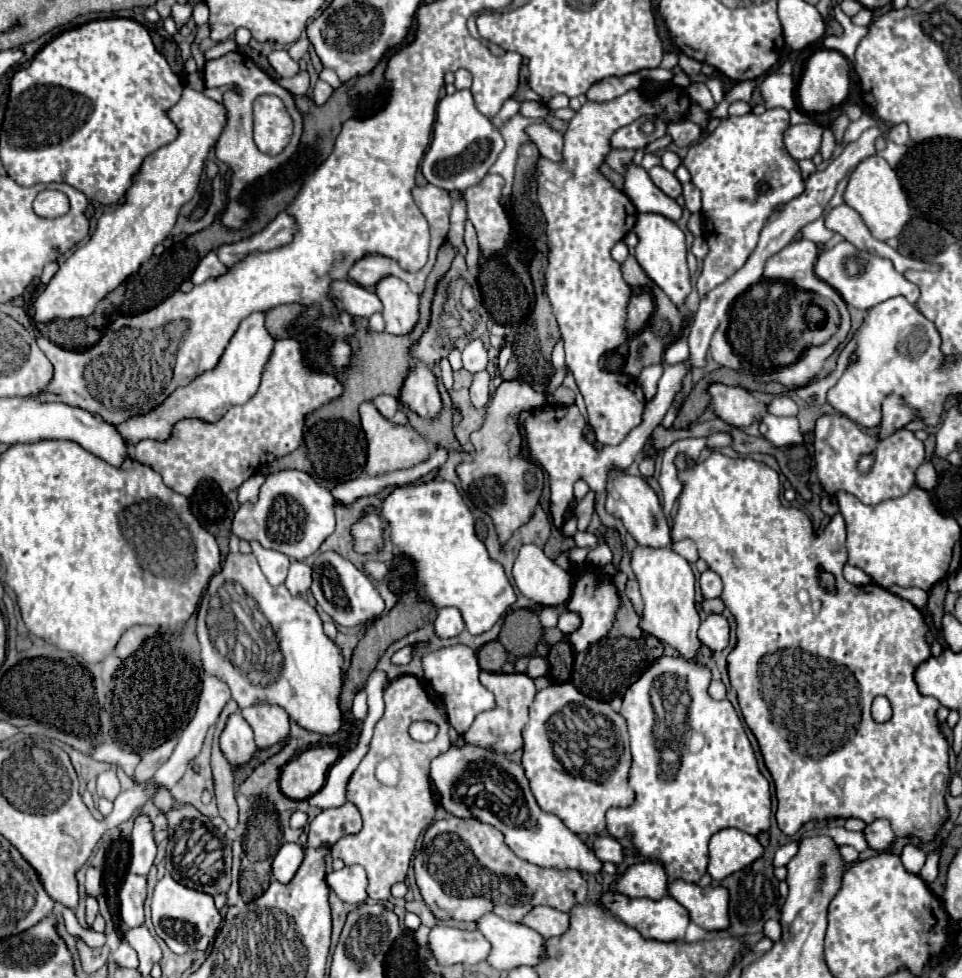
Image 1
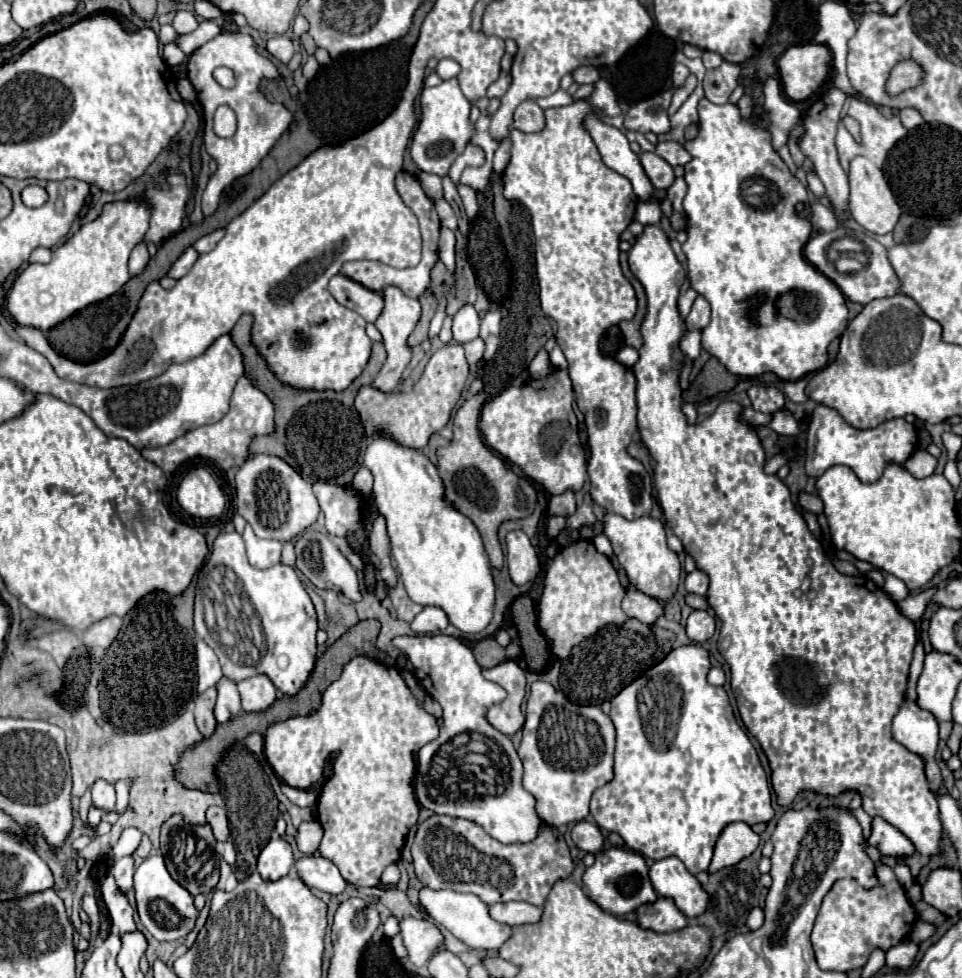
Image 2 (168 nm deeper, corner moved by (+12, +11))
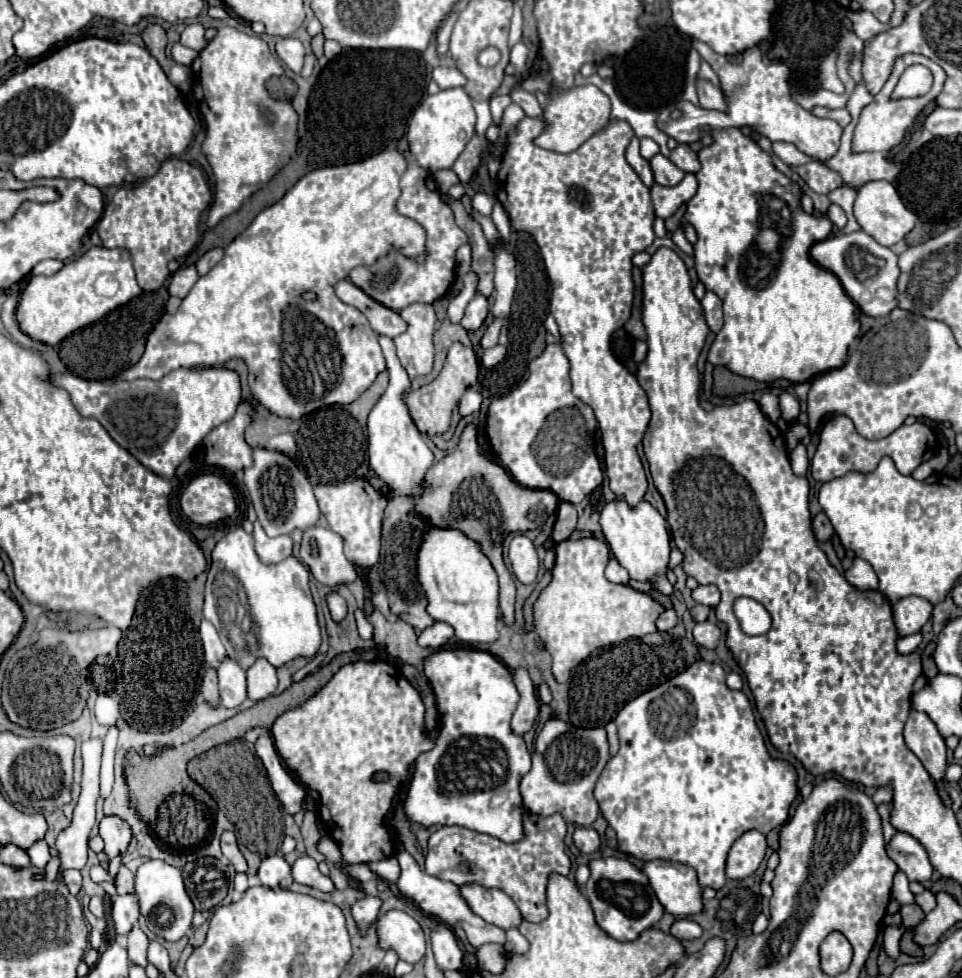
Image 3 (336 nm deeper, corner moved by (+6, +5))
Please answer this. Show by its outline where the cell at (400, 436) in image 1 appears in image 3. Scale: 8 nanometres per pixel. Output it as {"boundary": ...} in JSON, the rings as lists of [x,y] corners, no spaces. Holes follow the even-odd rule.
{"boundary":[[[452,344],[444,362],[442,372],[426,386],[412,390],[404,396],[404,402],[408,406],[408,412],[418,428],[420,434],[432,438],[436,434],[444,434],[450,428],[450,418],[452,418],[452,410],[454,406],[458,406],[458,400],[462,398],[462,394],[474,386],[478,382],[478,360],[472,348],[462,346],[462,344]]]}

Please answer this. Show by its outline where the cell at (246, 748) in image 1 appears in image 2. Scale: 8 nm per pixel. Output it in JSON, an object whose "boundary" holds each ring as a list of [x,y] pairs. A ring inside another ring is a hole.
{"boundary":[[[222,676],[220,682],[216,684],[216,690],[218,690],[218,702],[216,702],[216,720],[222,724],[222,722],[228,722],[232,716],[238,716],[242,712],[242,706],[240,706],[240,694],[238,694],[238,688],[236,688],[236,682]]]}

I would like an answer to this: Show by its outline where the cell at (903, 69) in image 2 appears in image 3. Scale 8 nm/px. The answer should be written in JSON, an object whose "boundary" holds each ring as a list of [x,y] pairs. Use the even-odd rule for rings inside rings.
{"boundary":[[[906,54],[906,56],[898,58],[896,64],[894,64],[894,70],[892,70],[892,76],[890,76],[888,82],[884,84],[882,92],[874,96],[874,102],[872,102],[870,106],[866,106],[866,110],[862,110],[860,122],[858,122],[856,130],[854,130],[854,152],[874,152],[874,150],[888,152],[888,150],[892,150],[892,148],[904,138],[904,134],[912,128],[912,124],[914,124],[914,120],[916,120],[916,116],[918,116],[918,112],[942,92],[944,80],[946,80],[944,70],[942,70],[936,62],[932,62],[932,60],[928,60],[928,58],[920,56],[920,54]],[[912,64],[922,64],[922,66],[926,66],[926,68],[932,70],[932,76],[934,76],[932,90],[930,90],[928,94],[924,94],[924,96],[918,96],[918,98],[892,100],[892,90],[894,90],[898,78],[900,78],[902,72],[904,72],[908,66],[912,66]]]}

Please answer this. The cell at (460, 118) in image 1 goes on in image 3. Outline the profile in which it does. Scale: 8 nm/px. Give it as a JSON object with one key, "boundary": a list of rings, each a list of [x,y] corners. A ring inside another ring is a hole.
{"boundary":[[[464,88],[440,90],[438,94],[428,96],[414,112],[406,134],[414,162],[418,162],[430,174],[444,168],[452,168],[456,158],[470,142],[474,134],[474,124],[476,124],[476,114],[472,108],[472,100],[464,92]]]}

